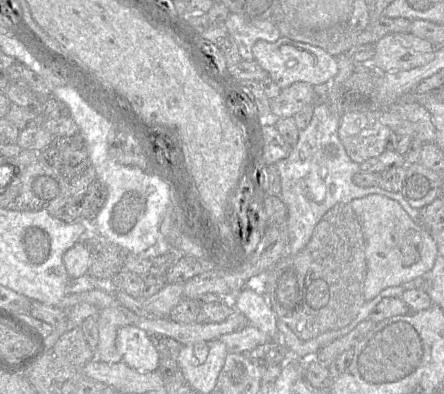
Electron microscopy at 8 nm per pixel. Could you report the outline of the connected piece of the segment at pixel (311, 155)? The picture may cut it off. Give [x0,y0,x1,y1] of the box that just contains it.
[275,83,423,254]

